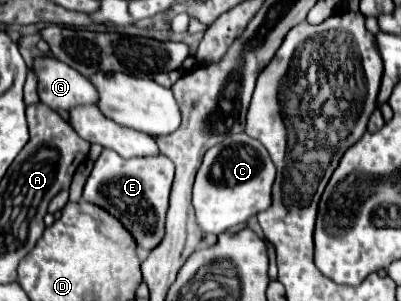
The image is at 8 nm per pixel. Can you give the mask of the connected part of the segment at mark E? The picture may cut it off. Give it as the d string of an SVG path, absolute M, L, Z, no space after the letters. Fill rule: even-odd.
M104 149L94 169L84 185L82 199L94 203L116 217L124 229L134 237L138 251L152 251L162 243L166 235L166 213L170 201L170 189L174 181L174 163L160 157L138 157L138 159L122 159L112 149Z

